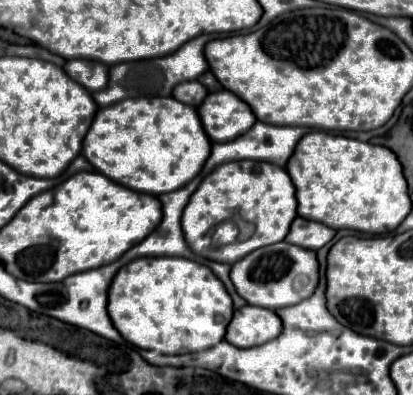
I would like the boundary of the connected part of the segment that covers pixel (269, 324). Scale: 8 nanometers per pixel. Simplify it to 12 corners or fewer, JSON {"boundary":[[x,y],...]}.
{"boundary":[[244,305],[234,311],[226,341],[256,347],[282,331],[270,309]]}

